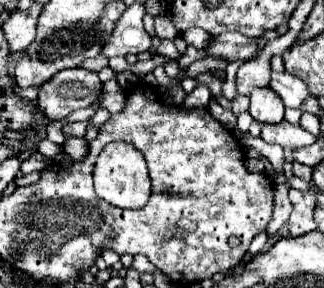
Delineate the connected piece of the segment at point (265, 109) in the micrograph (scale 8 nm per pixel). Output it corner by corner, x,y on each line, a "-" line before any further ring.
260,88
250,94
250,114
262,124
280,124
284,122
284,102
272,88

